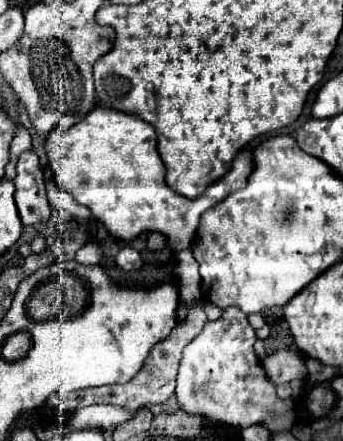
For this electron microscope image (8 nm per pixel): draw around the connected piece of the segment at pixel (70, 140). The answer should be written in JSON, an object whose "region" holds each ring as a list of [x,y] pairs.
{"region":[[[95,107],[93,111],[87,113],[87,117],[79,123],[75,123],[69,131],[53,131],[47,139],[47,151],[49,151],[49,161],[51,161],[51,171],[57,187],[69,195],[79,205],[85,205],[91,209],[93,217],[101,221],[107,231],[123,241],[135,239],[143,231],[159,231],[169,239],[169,247],[175,251],[187,249],[193,243],[195,231],[199,227],[199,217],[217,201],[223,201],[229,193],[235,189],[241,189],[245,183],[245,177],[249,175],[249,147],[239,153],[233,159],[233,165],[225,177],[215,181],[213,185],[207,187],[207,191],[195,199],[187,199],[173,191],[167,181],[165,181],[165,165],[157,153],[157,135],[155,129],[147,123],[141,121],[137,115],[129,115],[125,111],[113,111],[105,107]]]}

